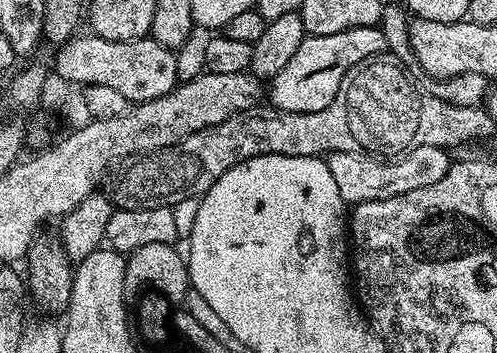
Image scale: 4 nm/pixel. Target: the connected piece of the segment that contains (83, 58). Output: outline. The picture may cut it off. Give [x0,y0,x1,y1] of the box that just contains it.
[53,33,179,103]

